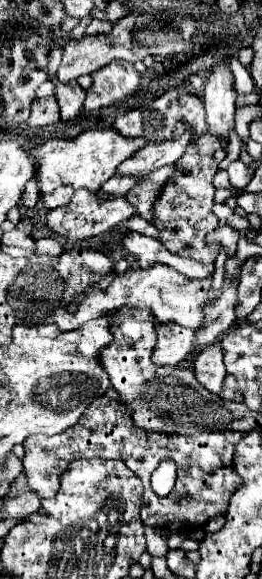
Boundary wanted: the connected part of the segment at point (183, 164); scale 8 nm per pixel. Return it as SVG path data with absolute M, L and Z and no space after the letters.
M191 143L189 151L185 151L185 155L177 161L177 167L177 173L169 179L155 205L153 225L161 231L159 241L177 255L185 255L201 263L215 263L221 247L217 243L207 243L205 237L219 227L219 219L213 213L213 175L217 173L217 165L211 157L199 157Z

